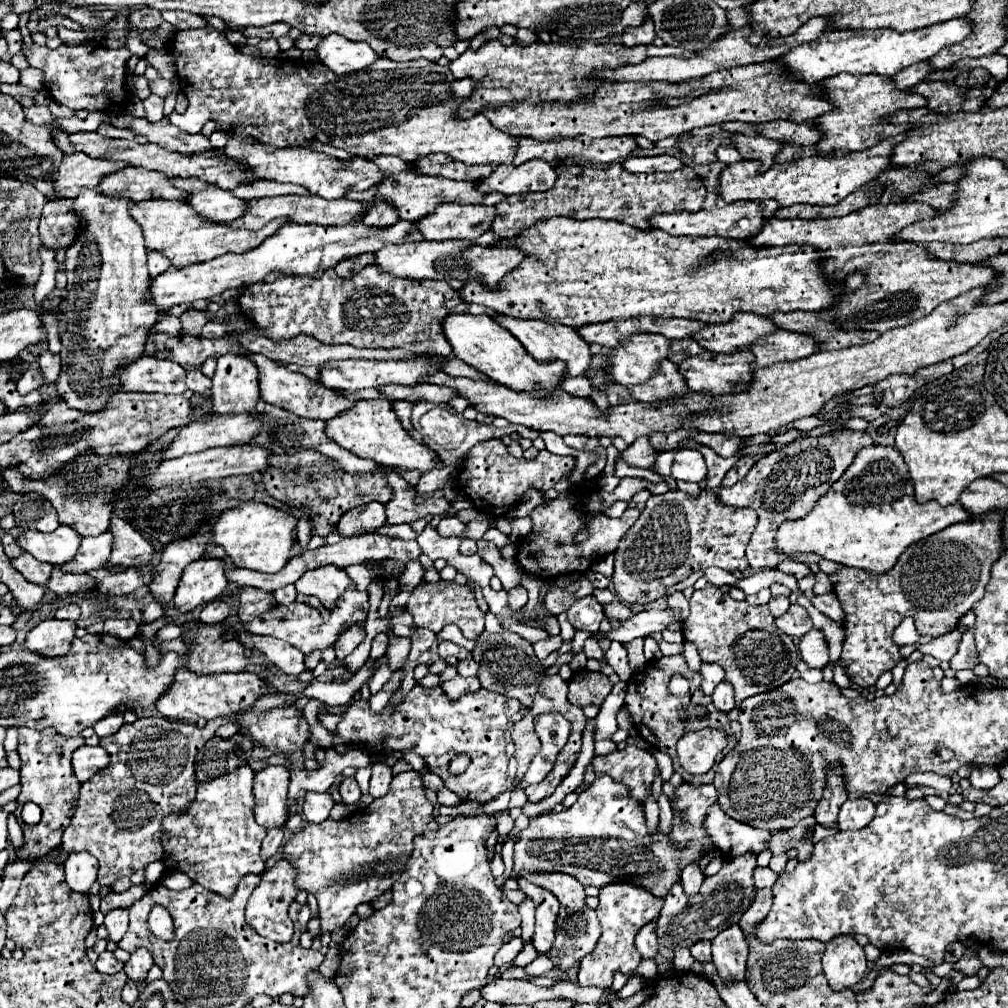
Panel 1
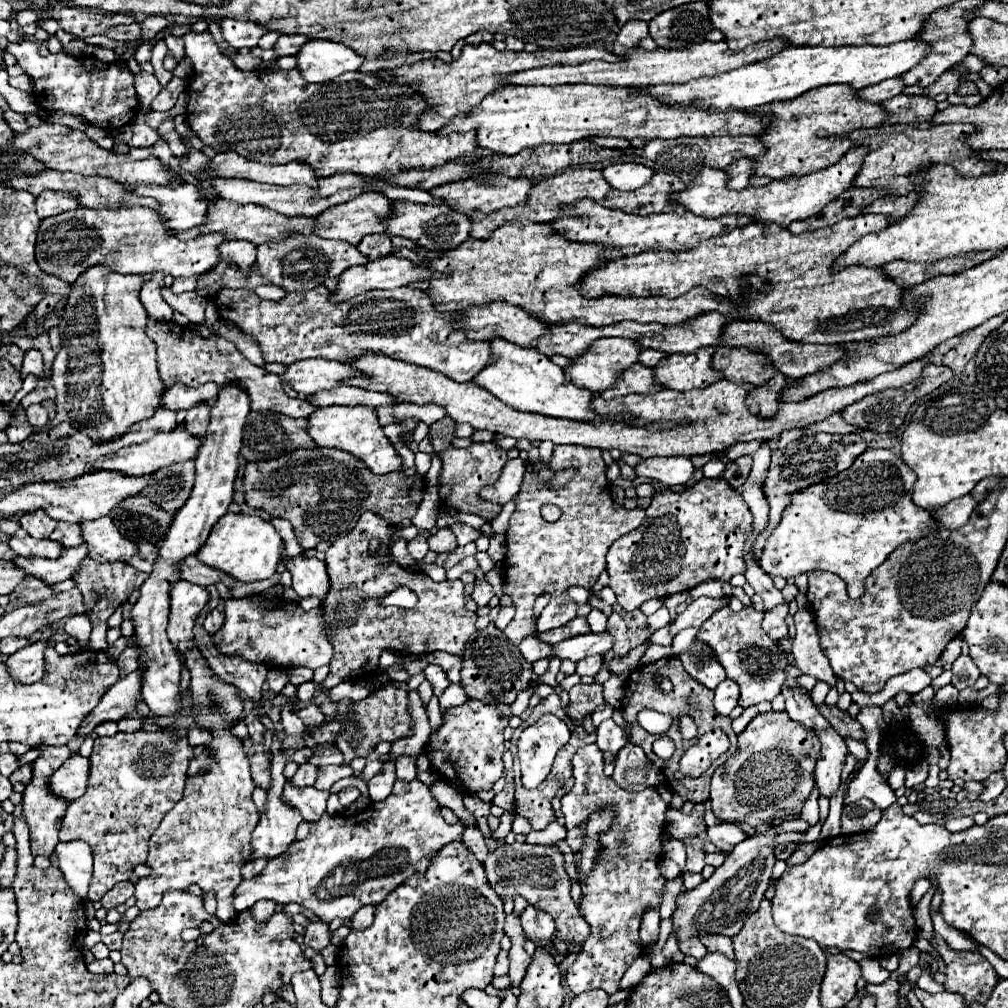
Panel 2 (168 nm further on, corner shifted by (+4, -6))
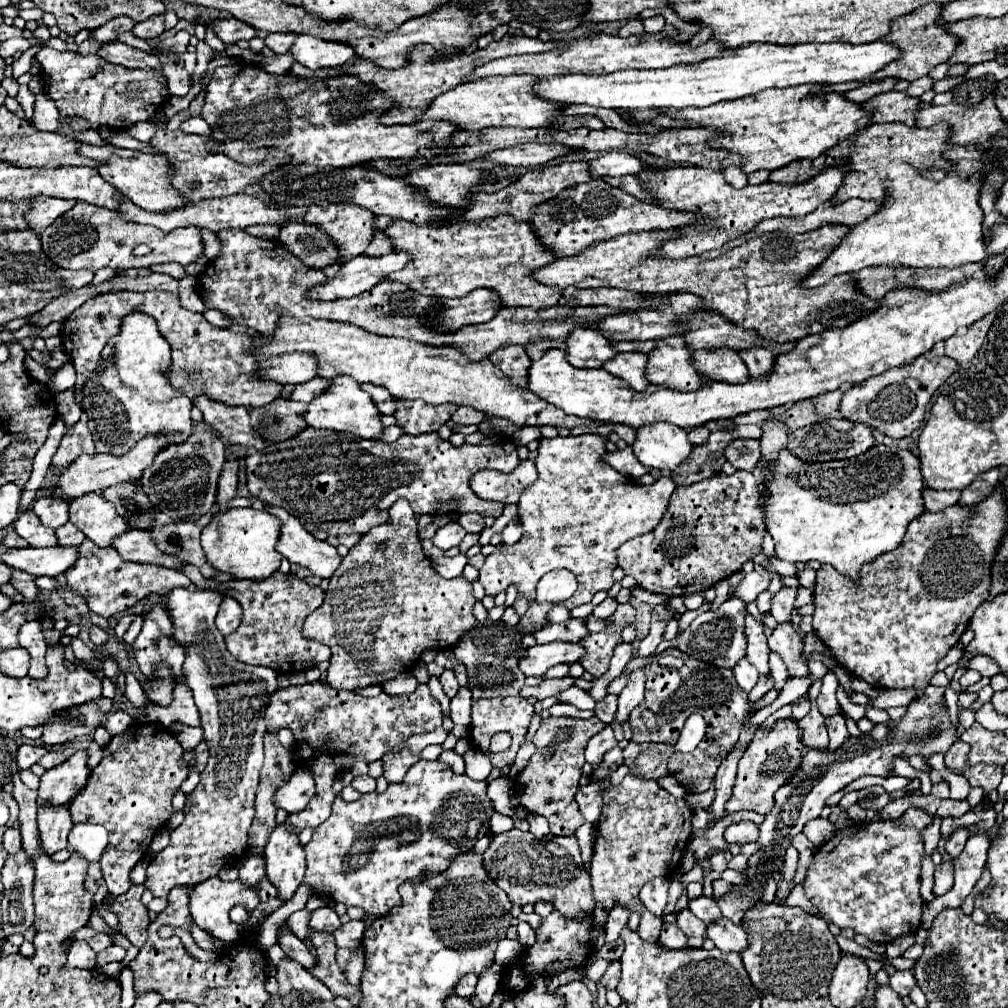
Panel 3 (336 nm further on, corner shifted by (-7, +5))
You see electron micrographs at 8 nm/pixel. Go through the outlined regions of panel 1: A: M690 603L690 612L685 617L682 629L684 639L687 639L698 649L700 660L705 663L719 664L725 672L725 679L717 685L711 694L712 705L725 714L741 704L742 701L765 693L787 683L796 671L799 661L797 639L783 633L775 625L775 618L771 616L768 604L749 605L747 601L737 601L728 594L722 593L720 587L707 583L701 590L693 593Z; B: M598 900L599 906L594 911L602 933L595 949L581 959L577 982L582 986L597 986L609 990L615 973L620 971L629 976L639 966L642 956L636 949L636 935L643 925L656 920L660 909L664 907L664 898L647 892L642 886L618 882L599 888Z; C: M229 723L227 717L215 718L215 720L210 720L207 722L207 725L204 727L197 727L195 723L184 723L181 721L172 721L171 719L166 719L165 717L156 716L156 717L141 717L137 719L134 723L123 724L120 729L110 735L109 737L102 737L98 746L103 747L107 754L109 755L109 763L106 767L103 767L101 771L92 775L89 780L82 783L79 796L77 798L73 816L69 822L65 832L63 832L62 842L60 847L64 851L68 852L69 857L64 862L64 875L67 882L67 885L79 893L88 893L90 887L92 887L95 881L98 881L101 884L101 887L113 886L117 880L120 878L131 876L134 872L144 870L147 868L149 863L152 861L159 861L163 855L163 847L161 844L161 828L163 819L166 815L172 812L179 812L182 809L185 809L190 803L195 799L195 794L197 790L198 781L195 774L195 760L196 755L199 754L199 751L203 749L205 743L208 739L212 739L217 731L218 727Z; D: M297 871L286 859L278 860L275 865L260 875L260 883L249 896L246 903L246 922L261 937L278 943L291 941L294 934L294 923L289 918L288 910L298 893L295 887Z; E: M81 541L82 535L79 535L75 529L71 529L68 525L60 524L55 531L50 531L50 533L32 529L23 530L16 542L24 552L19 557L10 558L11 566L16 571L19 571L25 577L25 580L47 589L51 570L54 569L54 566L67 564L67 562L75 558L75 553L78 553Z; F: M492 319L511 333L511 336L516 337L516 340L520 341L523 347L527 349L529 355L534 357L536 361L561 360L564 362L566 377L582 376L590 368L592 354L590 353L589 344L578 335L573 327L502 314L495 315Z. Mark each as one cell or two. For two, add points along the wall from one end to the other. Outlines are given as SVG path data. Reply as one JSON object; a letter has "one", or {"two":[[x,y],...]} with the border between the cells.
{"A":{"two":[[724,680],[732,685],[736,703]]},"B":"one","C":{"two":[[68,852],[88,851],[97,862],[97,880]]},"D":"one","E":{"two":[[24,552],[29,552],[39,560],[48,562],[53,566]]},"F":"one"}

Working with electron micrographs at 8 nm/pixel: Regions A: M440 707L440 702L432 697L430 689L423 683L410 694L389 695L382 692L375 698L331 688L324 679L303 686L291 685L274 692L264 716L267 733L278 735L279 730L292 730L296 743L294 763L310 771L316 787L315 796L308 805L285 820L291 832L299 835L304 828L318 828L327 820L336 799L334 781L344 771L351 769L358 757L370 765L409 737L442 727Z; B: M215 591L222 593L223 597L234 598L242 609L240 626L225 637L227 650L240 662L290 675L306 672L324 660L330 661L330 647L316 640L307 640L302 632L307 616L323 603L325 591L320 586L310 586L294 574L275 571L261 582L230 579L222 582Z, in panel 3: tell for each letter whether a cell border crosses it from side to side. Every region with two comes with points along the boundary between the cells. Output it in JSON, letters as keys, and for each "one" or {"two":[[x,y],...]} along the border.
{"A":"one","B":"one"}

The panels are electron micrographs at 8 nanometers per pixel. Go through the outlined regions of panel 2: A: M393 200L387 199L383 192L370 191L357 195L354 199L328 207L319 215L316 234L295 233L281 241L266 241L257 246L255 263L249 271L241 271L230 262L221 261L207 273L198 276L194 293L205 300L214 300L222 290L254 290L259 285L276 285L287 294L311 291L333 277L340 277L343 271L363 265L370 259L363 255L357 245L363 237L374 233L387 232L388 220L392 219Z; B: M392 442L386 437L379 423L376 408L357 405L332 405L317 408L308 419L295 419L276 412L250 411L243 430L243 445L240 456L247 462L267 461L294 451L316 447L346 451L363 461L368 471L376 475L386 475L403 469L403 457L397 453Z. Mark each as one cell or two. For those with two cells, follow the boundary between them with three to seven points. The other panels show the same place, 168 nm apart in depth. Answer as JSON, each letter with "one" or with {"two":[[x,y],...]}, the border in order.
{"A":{"two":[[316,234],[318,233],[326,238],[346,240],[355,246]]},"B":{"two":[[308,419],[307,433],[318,446]]}}

